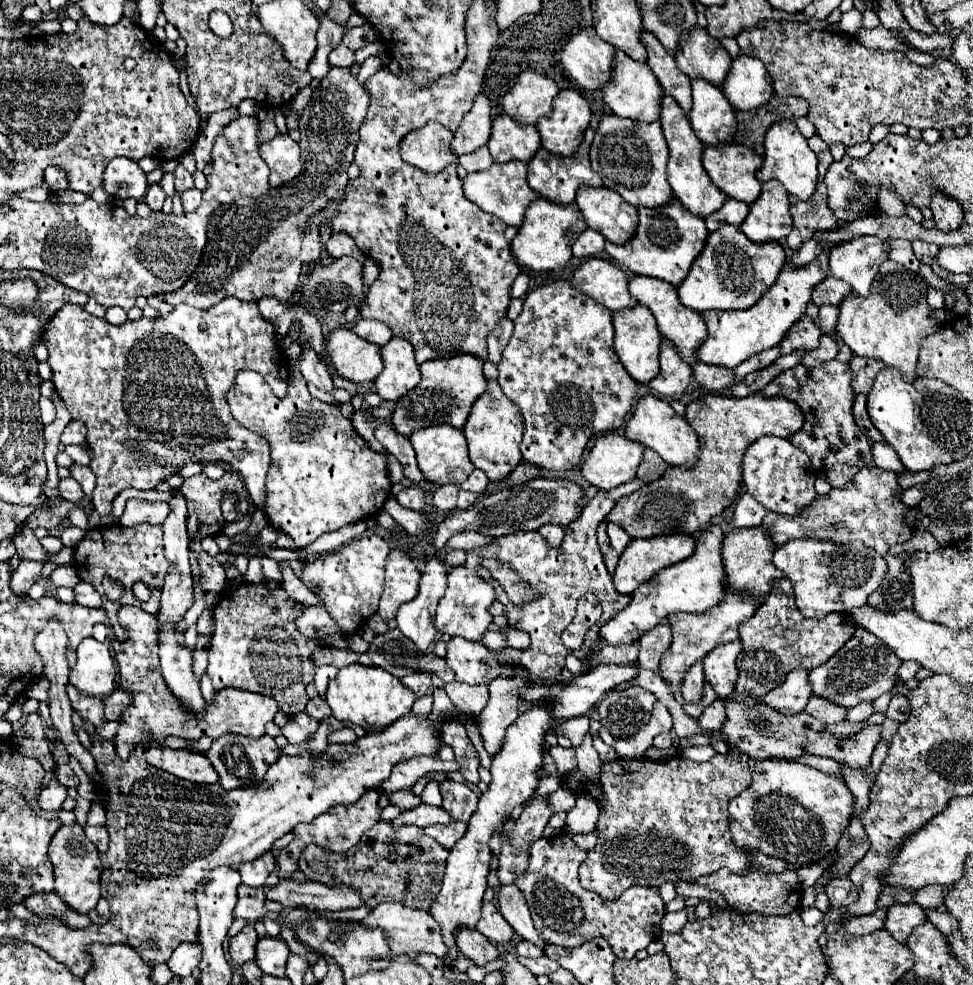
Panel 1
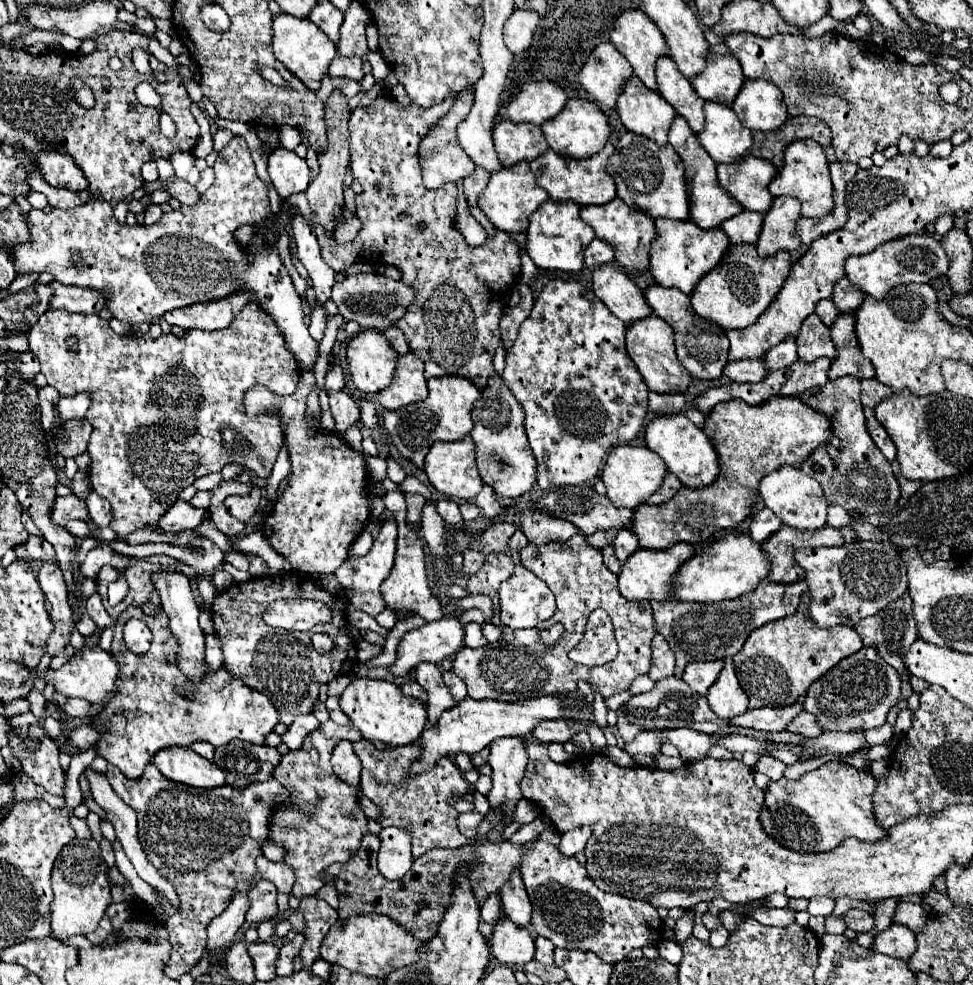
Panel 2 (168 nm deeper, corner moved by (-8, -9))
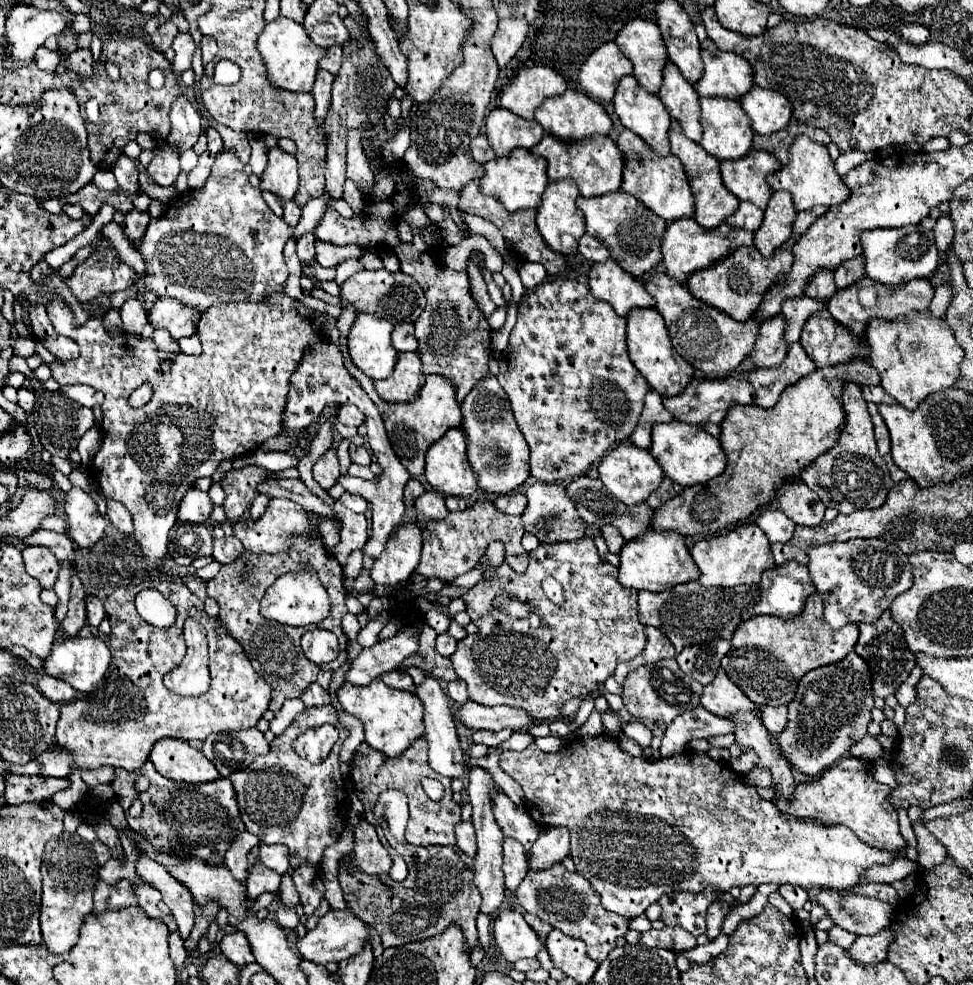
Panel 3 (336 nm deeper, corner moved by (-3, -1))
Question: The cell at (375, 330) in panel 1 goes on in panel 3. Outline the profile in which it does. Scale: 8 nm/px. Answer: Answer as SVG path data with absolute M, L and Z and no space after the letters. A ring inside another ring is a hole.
M397 323L393 329L393 347L403 351L417 351L417 339L413 335L413 323Z

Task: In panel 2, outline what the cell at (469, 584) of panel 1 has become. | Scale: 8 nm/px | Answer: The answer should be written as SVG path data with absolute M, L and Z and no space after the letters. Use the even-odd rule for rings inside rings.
M444 617L440 621L432 621L432 623L426 623L418 629L412 629L408 631L398 649L396 649L396 661L392 665L388 665L388 671L392 677L406 677L412 669L416 669L418 663L436 663L436 661L442 661L446 659L448 655L456 653L464 643L464 625L460 623L458 617Z

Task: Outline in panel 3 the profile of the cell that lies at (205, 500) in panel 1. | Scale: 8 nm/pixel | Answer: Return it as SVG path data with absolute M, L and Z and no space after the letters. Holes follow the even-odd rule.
M247 465L243 469L231 469L223 481L221 487L225 491L225 501L223 501L223 509L225 509L225 517L231 523L237 523L243 513L251 507L253 499L257 497L257 483L263 481L267 477L267 471L263 467L257 465Z

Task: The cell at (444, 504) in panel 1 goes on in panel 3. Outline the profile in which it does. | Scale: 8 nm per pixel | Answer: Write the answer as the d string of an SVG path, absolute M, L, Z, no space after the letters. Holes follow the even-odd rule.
M427 491L423 493L417 501L415 501L415 509L417 509L417 517L431 517L435 521L445 519L445 515L449 513L445 507L445 495L439 491Z

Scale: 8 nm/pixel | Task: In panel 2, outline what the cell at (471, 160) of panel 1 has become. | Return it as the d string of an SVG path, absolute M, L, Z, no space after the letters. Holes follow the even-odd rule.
M476 167L474 173L464 179L464 197L470 207L478 207L476 199L480 195L480 191L484 191L484 187L488 185L488 177L490 177L488 171L484 171L482 167Z

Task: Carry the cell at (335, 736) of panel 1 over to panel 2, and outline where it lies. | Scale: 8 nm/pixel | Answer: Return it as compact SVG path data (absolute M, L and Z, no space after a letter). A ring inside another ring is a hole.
M340 743L332 753L332 767L340 779L346 779L354 787L358 787L360 781L360 759L356 757L352 743Z

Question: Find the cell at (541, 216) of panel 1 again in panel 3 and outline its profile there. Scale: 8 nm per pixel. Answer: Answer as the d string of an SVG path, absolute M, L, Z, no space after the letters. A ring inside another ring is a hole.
M553 181L547 185L547 189L543 193L543 201L537 209L537 227L539 227L539 233L545 241L545 245L551 251L557 251L561 255L575 253L579 247L579 239L585 235L585 219L583 219L583 213L579 211L579 207L575 205L577 197L579 197L579 191L573 183Z

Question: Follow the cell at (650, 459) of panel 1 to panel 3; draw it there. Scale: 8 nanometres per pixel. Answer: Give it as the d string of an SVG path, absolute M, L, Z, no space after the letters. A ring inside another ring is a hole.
M663 477L663 481L661 481L661 485L649 495L649 499L647 499L647 505L651 507L651 509L659 509L667 499L671 499L671 497L675 497L675 495L679 495L683 491L683 487L679 485L679 483L675 483L675 481L671 481L669 477Z

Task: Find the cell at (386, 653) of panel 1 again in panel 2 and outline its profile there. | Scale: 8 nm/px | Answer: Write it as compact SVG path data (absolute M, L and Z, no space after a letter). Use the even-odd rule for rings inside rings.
M446 671L446 673L444 673L444 683L446 683L446 687L450 689L450 693L452 693L452 697L454 697L456 703L468 695L468 693L466 693L466 685L464 685L452 671Z

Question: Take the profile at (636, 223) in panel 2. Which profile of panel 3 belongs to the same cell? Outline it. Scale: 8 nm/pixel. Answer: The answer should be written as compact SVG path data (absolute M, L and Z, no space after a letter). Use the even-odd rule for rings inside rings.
M613 191L603 197L579 197L577 207L585 215L587 233L601 239L601 243L607 245L607 249L611 251L611 259L617 261L633 277L651 271L661 261L661 235L665 231L667 221L643 207L637 199L633 199L633 195ZM649 229L653 229L655 235L649 233Z

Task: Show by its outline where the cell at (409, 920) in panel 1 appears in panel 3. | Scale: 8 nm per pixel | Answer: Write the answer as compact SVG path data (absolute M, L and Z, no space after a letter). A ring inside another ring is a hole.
M329 911L327 915L323 915L317 923L315 929L311 929L305 937L299 939L297 947L303 959L325 965L329 961L339 963L341 959L349 959L353 955L359 955L365 945L371 945L371 937L369 937L369 925L365 921L361 921L359 917L355 917L351 911Z

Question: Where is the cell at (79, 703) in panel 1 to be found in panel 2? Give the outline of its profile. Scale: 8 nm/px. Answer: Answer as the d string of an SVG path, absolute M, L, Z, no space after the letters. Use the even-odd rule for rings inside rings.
M66 699L64 703L64 711L72 717L78 719L88 719L90 717L90 703L84 699Z

